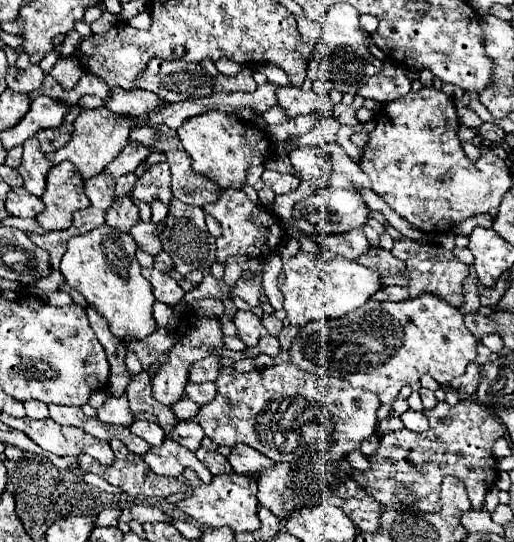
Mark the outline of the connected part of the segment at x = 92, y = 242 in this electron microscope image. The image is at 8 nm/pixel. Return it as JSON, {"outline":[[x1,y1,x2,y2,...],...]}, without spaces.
{"outline":[[101,225,85,235,71,237,61,259,61,273,67,285,79,291,91,305,97,307,97,311,109,321,113,335,119,339,123,339,125,335,143,339,155,329,155,297,151,295,147,279,141,275,135,251,137,243,129,233]]}

